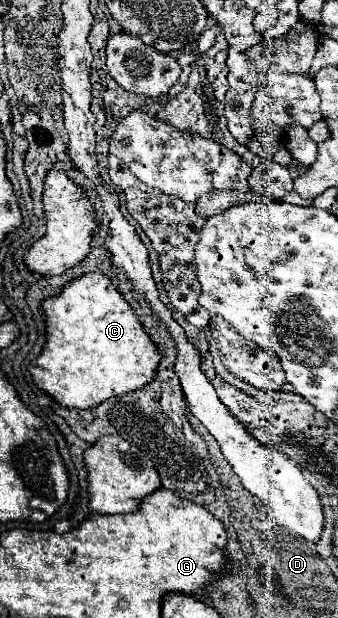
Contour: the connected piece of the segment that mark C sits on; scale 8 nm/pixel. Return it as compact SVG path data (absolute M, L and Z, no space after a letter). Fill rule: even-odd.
M84 273L72 279L70 283L66 283L66 287L62 287L60 293L44 299L42 309L46 323L46 345L28 371L34 383L50 397L54 397L54 401L58 401L60 405L70 409L88 409L114 395L136 391L154 379L162 355L148 339L132 307L124 301L124 297L106 275Z

